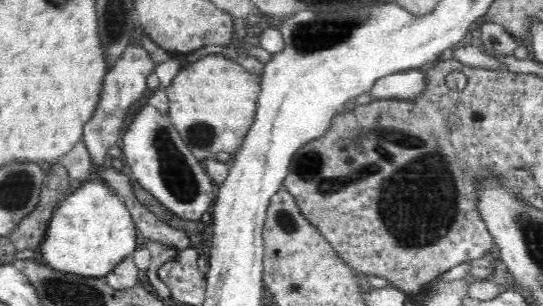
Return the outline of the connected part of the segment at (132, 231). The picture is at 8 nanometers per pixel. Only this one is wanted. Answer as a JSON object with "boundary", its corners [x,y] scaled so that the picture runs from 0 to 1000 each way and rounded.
{"boundary":[[[155,588],[99,683],[77,797],[77,850],[94,882],[125,899],[190,908],[256,797],[252,745],[223,644],[192,592]]]}

